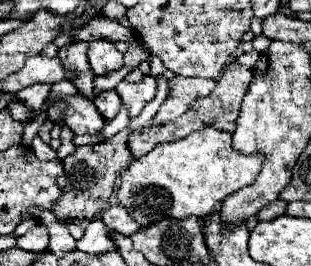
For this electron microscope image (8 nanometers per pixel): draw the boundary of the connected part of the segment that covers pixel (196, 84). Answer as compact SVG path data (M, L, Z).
M176 76L174 80L170 80L170 94L166 102L160 106L158 114L150 124L166 124L176 120L194 104L196 96L204 96L212 92L214 86L216 86L216 80L210 80L210 78Z

